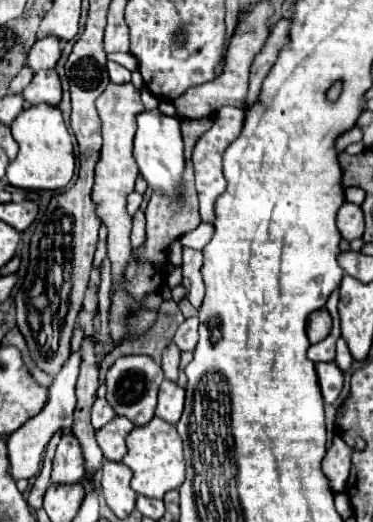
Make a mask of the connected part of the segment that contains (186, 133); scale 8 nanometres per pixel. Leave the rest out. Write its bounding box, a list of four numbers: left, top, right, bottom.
[182,118,212,158]

